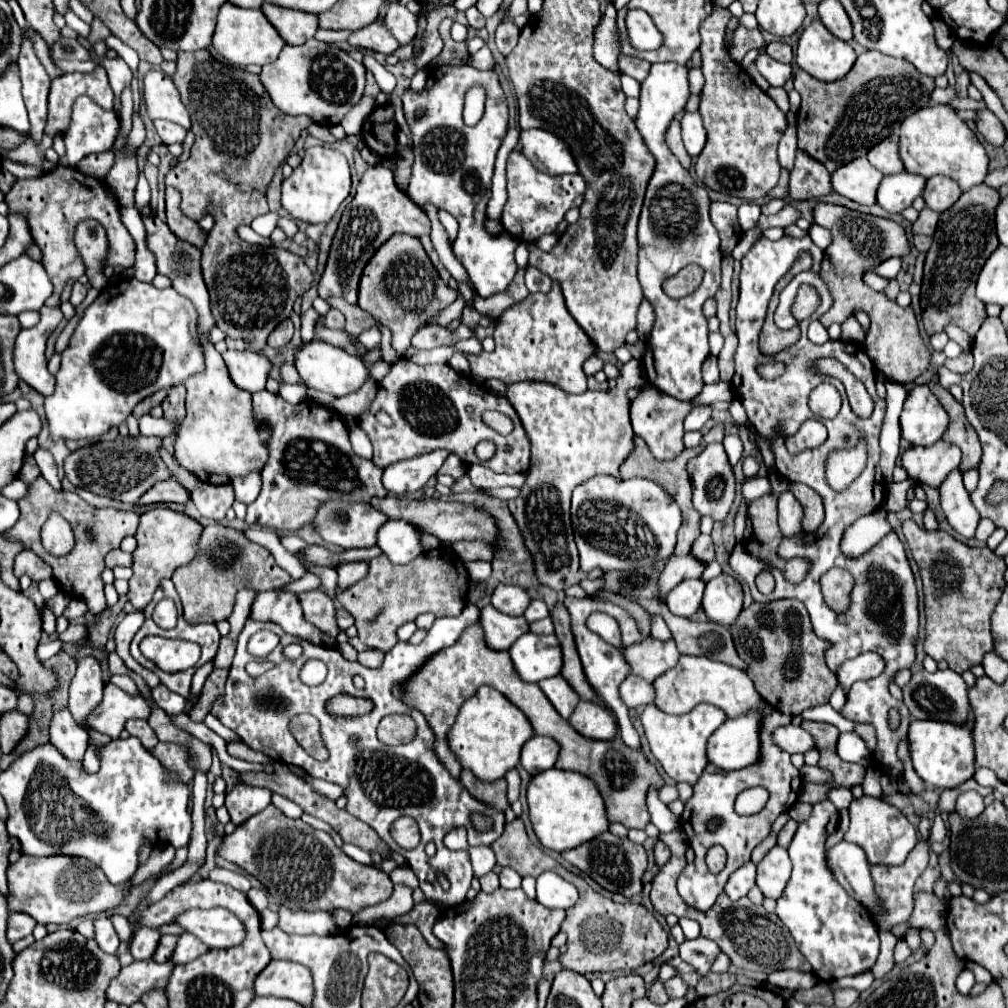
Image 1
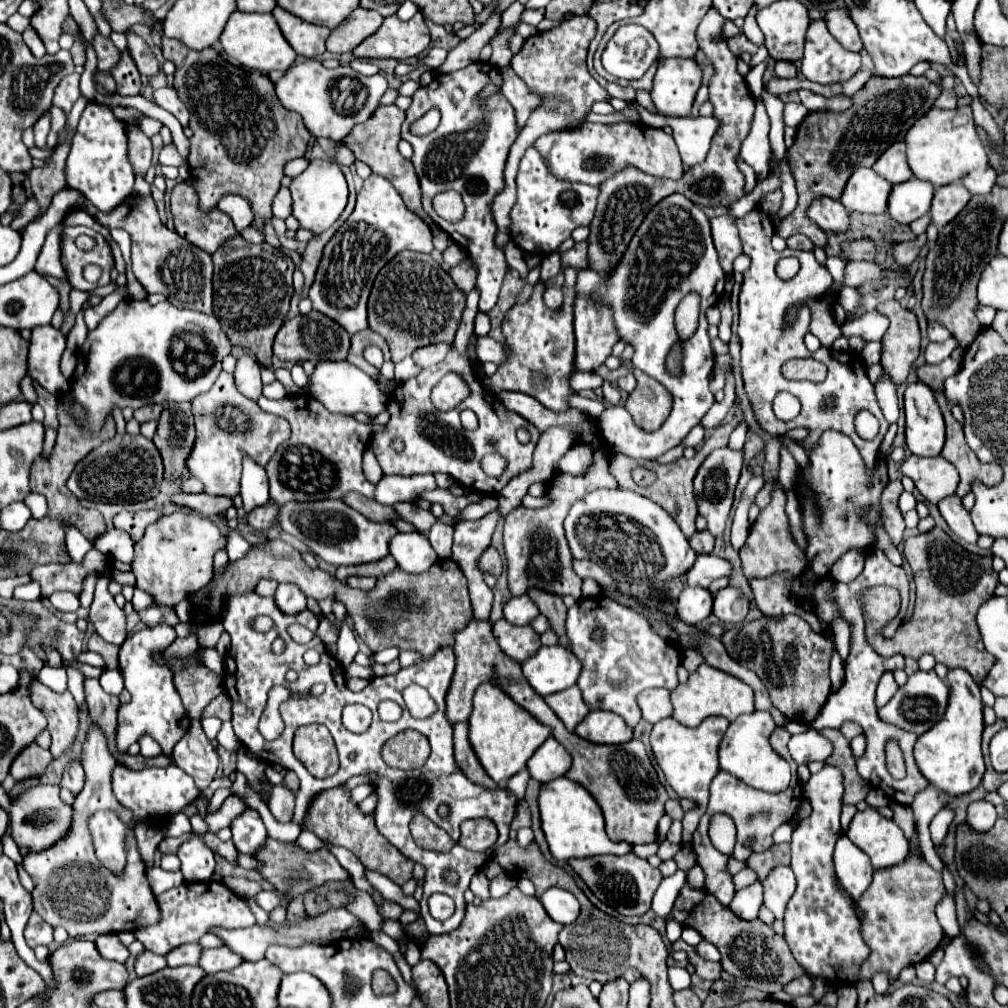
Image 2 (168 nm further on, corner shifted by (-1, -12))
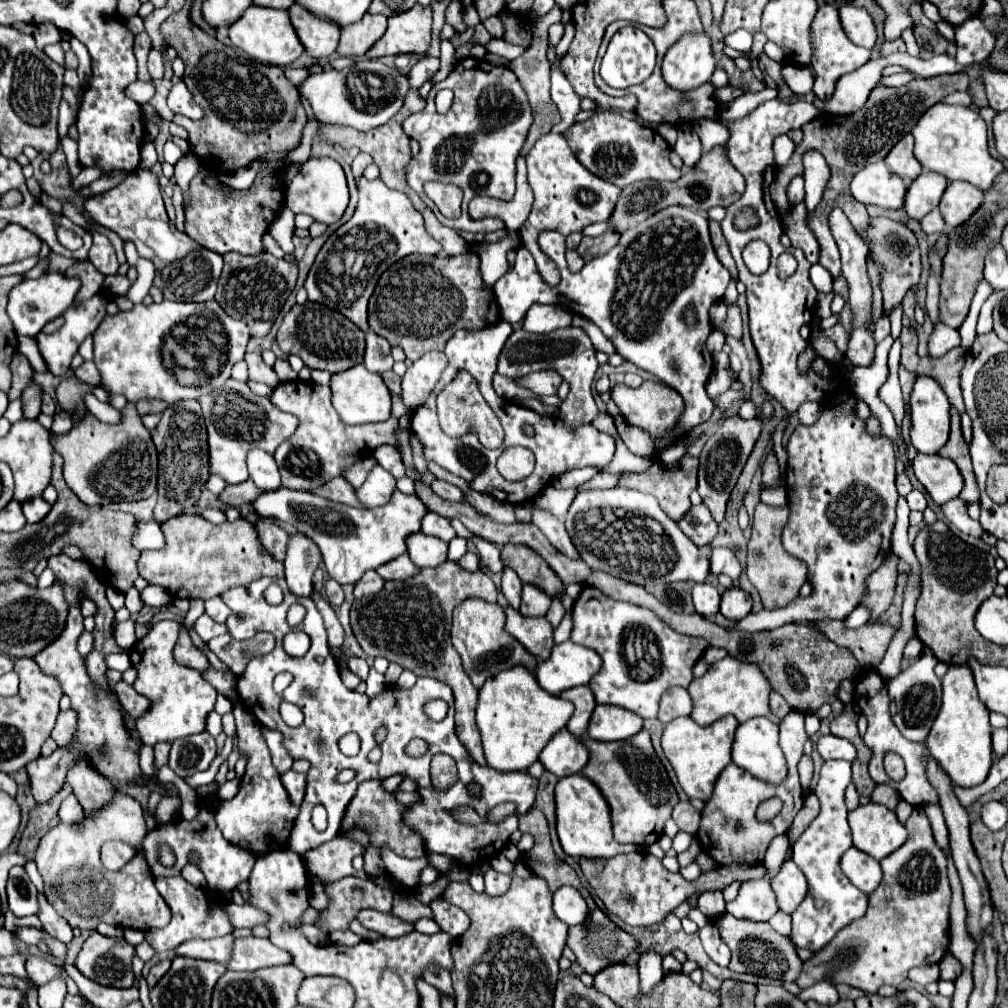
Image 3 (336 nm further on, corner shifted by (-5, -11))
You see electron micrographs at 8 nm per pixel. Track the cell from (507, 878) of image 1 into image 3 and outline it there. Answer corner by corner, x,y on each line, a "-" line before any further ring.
487,868
485,870
485,892
487,894
491,894
491,896
503,894
509,884
511,884
511,876
509,874
495,872
493,868

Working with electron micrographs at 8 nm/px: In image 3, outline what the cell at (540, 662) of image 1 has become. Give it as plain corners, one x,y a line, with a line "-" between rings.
567,640
563,644
555,644
551,658
537,666
535,676
541,688
549,694
559,694
567,688
589,684
599,670
601,656
595,650

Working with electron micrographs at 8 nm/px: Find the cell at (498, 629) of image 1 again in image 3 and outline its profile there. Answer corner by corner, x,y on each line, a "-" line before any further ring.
507,606
507,624
505,630
513,634
533,656
547,660
553,648
553,626
545,618
527,618
521,616
515,608

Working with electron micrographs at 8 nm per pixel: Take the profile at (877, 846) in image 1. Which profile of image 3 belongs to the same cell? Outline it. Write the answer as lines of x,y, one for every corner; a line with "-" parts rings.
869,802
865,806
859,804
855,810
851,810
849,812
849,826
851,826
851,832
853,832
853,846
859,848
861,852
873,856
875,860
889,856
891,852
895,852
907,840
907,830
897,820
895,812
889,810
883,804
875,804
875,802

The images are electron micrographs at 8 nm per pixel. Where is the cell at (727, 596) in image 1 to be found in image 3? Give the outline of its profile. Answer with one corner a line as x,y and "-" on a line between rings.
729,588
721,596
721,610
719,610
727,620
739,622
751,612
751,596
743,592
741,588

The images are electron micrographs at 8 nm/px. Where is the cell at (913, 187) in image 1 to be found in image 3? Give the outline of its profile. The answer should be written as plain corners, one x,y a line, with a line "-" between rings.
927,170
919,174
919,178
911,182
905,198
905,210
909,218
921,220
925,214
937,208
945,188
947,188
947,178
943,174
927,172

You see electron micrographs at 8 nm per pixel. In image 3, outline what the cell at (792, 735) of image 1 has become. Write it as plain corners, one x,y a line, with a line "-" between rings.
833,734
819,738
817,750
819,750
819,754
821,754
825,760
829,760
829,758
841,758
841,760
853,762
853,760
857,758
855,746
853,746
851,742
847,742
847,740
843,740
843,738
833,736

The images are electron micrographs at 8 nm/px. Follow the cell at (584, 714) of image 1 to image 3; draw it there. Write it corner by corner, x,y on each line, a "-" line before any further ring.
597,706
587,734
599,742
627,740
643,728
643,718
619,706

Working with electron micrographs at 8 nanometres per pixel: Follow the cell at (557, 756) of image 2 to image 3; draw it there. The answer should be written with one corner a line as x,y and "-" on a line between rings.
563,728
543,748
539,760
543,762
545,770
561,778
581,772
589,762
589,750
581,738
573,736
567,728

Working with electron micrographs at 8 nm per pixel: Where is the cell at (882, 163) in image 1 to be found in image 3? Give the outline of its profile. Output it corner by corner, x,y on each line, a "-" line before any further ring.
905,134
899,144
893,146
893,150
887,154
885,164
889,170
899,174
905,180
915,180
921,174
921,164
913,156
913,136

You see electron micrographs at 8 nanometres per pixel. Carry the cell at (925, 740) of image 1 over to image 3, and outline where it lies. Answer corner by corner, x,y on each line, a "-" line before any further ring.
951,664
947,674
941,678
943,682
943,704
933,722
933,728
927,738
927,750
931,756
945,768
955,786
981,784
989,768
993,764
991,750
991,724
989,724
989,708
981,702
971,668
967,664

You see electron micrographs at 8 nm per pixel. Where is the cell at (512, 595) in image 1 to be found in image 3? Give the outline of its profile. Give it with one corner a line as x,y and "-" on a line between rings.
523,584
523,596
521,596
521,608
519,612
523,616
545,616
551,604
551,596
545,594
539,586

